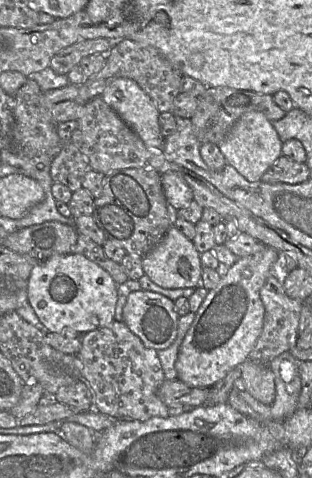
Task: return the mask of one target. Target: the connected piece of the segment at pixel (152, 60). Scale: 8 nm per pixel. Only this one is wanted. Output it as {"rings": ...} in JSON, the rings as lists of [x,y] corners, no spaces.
{"rings":[[[129,38],[119,41],[114,41],[109,51],[105,54],[105,65],[98,73],[87,77],[86,81],[79,85],[78,102],[86,105],[89,101],[96,97],[101,97],[101,94],[111,81],[118,77],[124,77],[134,80],[150,97],[159,113],[172,112],[173,102],[176,96],[180,93],[180,83],[182,73],[170,63],[156,48],[151,46],[143,46]]]}

